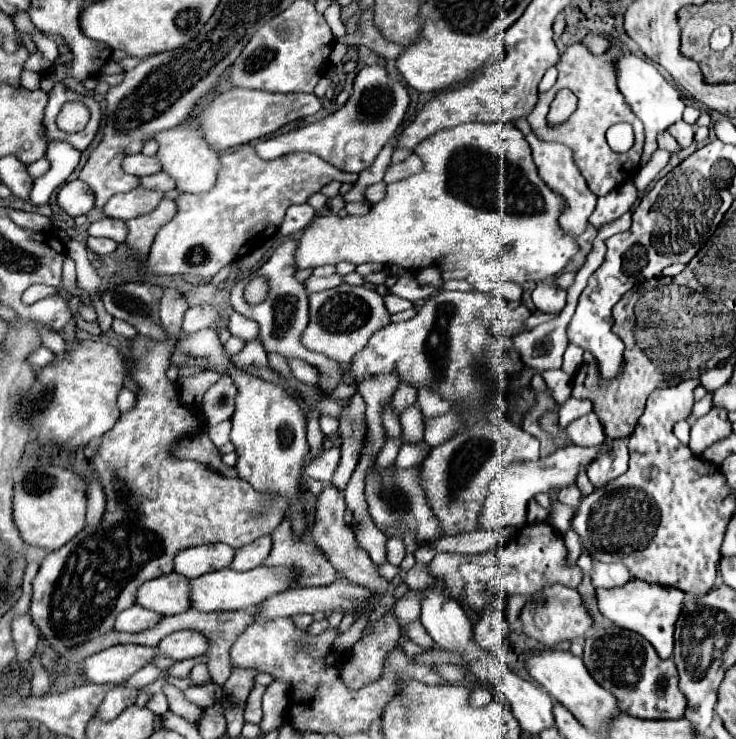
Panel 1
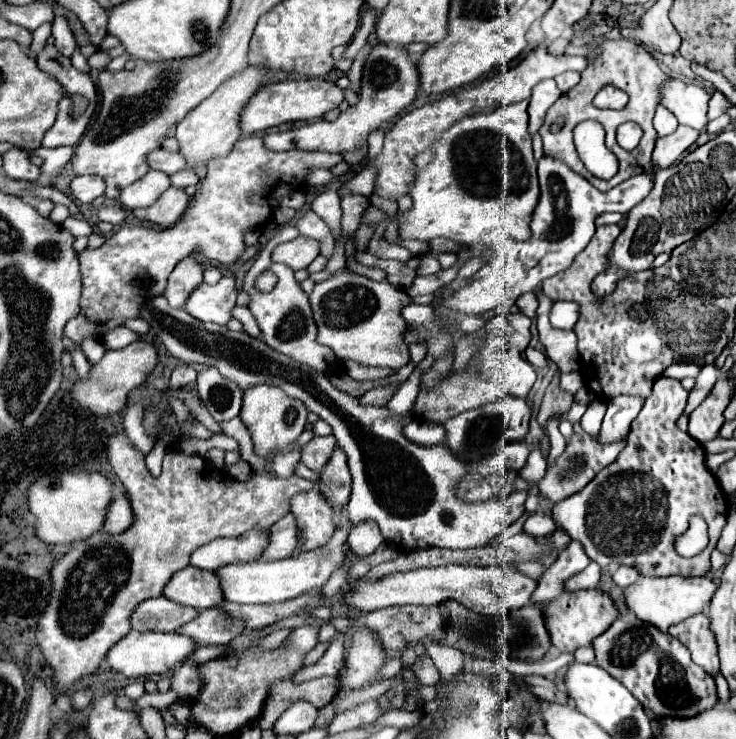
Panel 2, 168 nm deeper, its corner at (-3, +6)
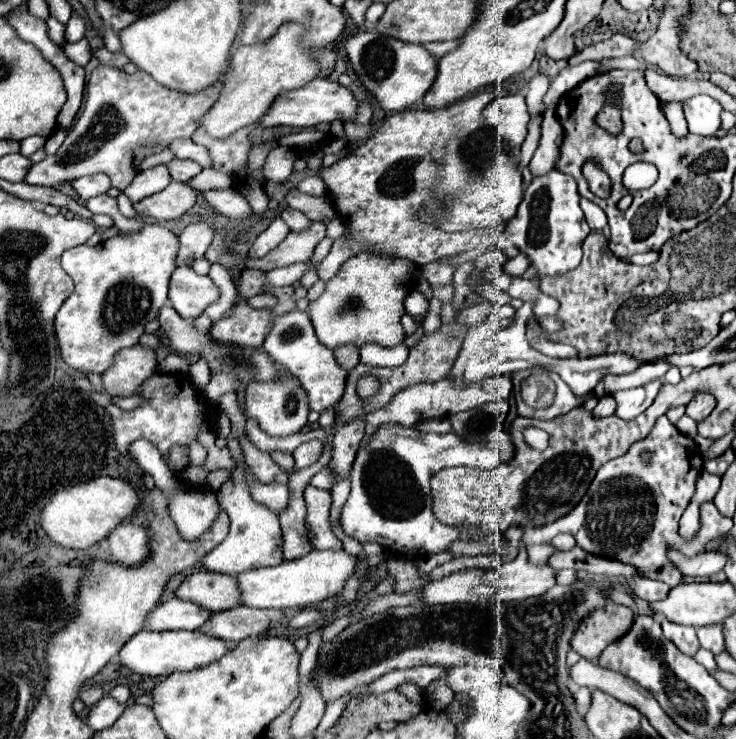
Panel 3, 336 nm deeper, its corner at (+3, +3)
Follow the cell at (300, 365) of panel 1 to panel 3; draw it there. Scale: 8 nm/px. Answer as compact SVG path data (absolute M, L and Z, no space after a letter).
M330 408L328 412L320 414L320 426L328 432L328 438L324 442L324 452L320 456L320 460L316 464L312 464L310 468L304 470L296 470L290 476L290 504L288 508L280 514L280 524L282 524L282 534L284 534L284 558L286 560L294 560L300 558L308 552L312 552L312 544L308 538L308 530L304 526L304 518L306 518L306 504L302 498L302 492L306 488L306 484L310 482L310 478L320 472L322 468L328 466L330 458L332 458L332 426L334 426L334 408Z

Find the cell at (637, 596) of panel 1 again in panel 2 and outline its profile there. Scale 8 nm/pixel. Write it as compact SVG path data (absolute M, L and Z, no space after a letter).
M640 577L636 583L624 587L626 607L644 623L654 625L658 631L666 633L678 621L704 611L706 603L714 595L718 585L706 577Z

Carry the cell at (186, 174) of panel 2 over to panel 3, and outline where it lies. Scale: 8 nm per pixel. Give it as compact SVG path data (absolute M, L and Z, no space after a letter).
M206 168L196 178L192 178L188 184L192 188L204 192L204 190L226 190L226 188L232 188L234 180L232 180L232 176L228 176L224 172L218 172L214 168Z

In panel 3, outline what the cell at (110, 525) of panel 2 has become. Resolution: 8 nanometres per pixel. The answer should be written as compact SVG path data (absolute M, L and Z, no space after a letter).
M132 522L120 524L120 528L116 528L116 532L112 532L112 536L108 538L108 544L112 560L128 568L144 564L144 560L148 560L150 554L146 530Z

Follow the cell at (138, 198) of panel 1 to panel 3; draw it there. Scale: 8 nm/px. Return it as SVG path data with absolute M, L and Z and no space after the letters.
M154 166L148 170L142 170L134 176L132 184L124 190L124 194L132 202L140 202L146 196L152 196L152 192L160 192L170 184L170 172L166 166Z

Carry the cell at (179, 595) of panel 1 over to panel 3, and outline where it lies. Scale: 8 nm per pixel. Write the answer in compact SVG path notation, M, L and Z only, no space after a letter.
M194 572L180 584L176 596L192 600L212 612L230 610L242 604L236 578L218 572Z

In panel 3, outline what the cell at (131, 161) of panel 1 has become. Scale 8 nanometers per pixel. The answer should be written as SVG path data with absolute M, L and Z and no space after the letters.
M176 158L176 160L172 160L168 164L168 170L170 170L172 180L188 182L190 178L194 178L196 174L202 172L202 166L196 164L196 162L192 162L192 160L180 160L180 158Z

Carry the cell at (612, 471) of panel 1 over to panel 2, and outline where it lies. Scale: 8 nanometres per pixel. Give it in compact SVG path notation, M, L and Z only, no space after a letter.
M622 395L616 397L614 401L608 401L608 411L598 435L598 443L612 445L624 441L630 431L630 423L640 413L642 405L644 401L638 401L638 397L630 397L630 395Z

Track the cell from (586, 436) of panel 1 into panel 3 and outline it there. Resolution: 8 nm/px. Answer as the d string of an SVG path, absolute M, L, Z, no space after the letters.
M610 394L602 396L602 398L598 400L598 406L594 408L596 416L610 416L610 414L614 414L614 410L616 410L616 400L614 400Z

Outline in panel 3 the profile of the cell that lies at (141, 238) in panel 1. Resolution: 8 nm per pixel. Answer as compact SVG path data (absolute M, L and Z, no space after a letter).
M170 182L162 192L156 192L134 204L140 216L154 220L172 220L186 214L196 204L196 190L184 182Z

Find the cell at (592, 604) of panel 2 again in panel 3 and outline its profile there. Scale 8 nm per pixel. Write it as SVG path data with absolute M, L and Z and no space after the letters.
M608 602L606 608L582 620L576 636L572 638L572 650L582 658L596 662L606 646L620 640L634 622L634 612L626 606Z

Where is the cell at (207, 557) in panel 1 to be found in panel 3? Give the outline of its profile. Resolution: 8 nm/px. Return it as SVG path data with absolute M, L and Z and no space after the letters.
M229 439L227 446L237 467L232 472L234 482L228 482L228 484L224 484L222 490L218 490L218 500L220 500L220 506L226 510L226 514L230 518L230 532L228 532L226 540L222 540L202 560L202 564L208 570L214 570L214 572L278 566L278 564L284 562L284 556L282 556L282 530L280 530L278 516L274 512L270 512L266 506L262 506L262 504L258 504L250 498L242 469L245 464L244 453L238 440Z

